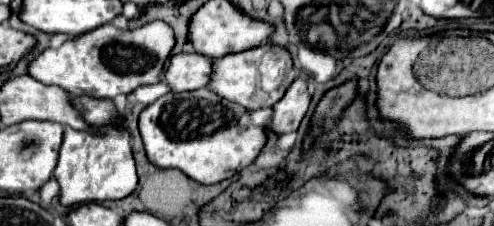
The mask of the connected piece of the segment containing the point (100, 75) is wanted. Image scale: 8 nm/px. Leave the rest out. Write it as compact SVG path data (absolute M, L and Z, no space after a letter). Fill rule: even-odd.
M152 22L136 30L118 30L112 24L104 24L64 42L60 48L46 48L36 54L28 62L28 76L44 84L60 86L72 96L116 98L142 84L160 82L172 46L174 32L164 22Z

